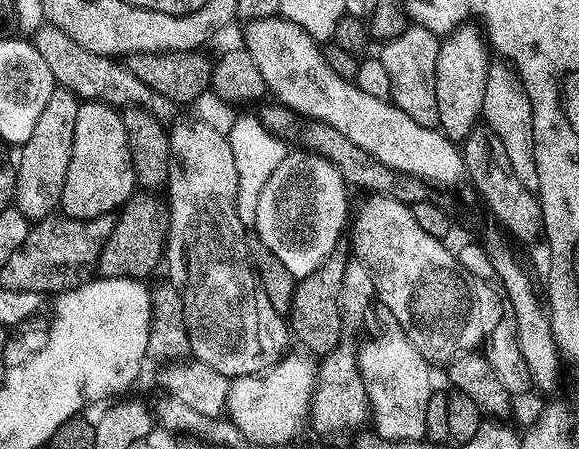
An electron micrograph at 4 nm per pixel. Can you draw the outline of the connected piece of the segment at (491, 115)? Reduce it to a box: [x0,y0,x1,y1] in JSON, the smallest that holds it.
[481,59,538,190]

